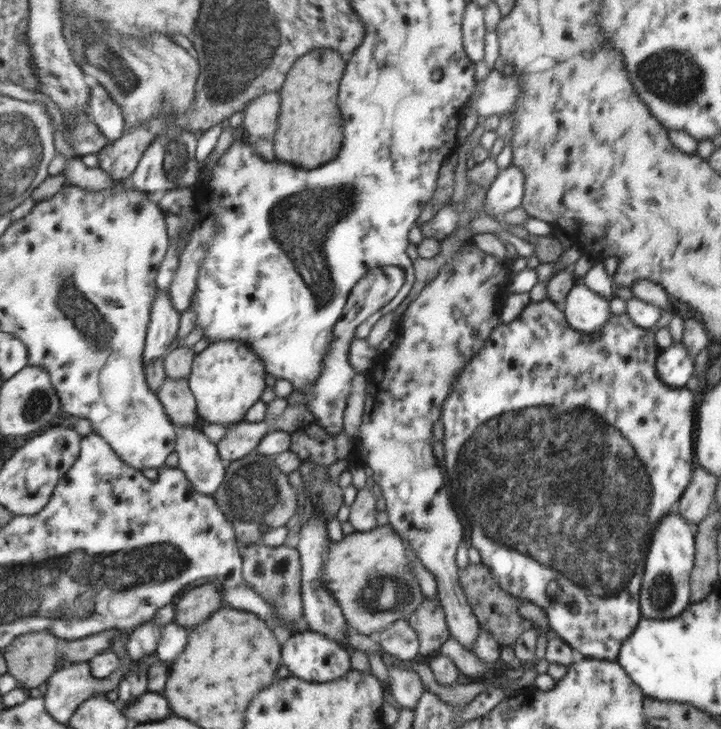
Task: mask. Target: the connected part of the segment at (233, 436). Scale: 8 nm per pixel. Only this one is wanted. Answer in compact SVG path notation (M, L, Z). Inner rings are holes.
M267 422L234 423L216 444L223 460L241 460L257 450L259 443L272 431Z

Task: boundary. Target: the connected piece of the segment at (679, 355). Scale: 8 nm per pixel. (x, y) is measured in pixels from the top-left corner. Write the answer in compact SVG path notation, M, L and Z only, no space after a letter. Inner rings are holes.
M680 342L672 343L659 353L655 370L659 379L671 388L682 388L692 376L693 357Z

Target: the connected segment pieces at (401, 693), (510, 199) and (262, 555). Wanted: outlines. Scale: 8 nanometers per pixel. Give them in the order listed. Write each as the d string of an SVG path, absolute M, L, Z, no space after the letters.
M385 665L389 673L387 684L391 696L404 710L413 711L424 691L419 675L401 666Z
M515 166L500 170L490 183L483 201L487 216L489 213L500 216L524 203L525 174Z
M261 542L255 545L240 543L244 559L243 579L271 606L277 606L277 616L291 627L304 618L304 599L302 596L302 563L299 550L286 545L265 546Z

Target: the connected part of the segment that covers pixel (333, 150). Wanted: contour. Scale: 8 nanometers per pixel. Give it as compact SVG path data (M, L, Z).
M317 48L309 55L302 56L291 67L286 83L279 92L282 111L274 138L277 149L285 144L287 154L283 150L282 162L287 158L287 164L299 164L301 168L313 170L329 163L339 154L343 142L343 120L339 114L338 101L347 58L333 48Z

